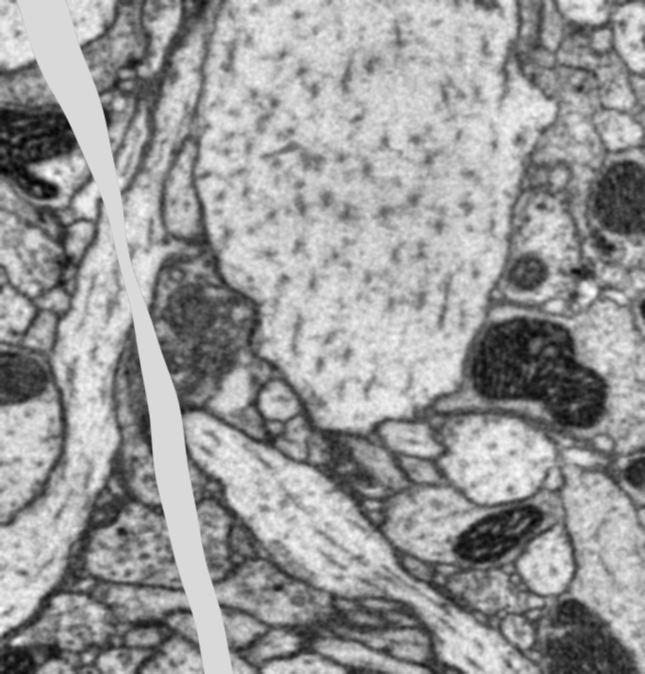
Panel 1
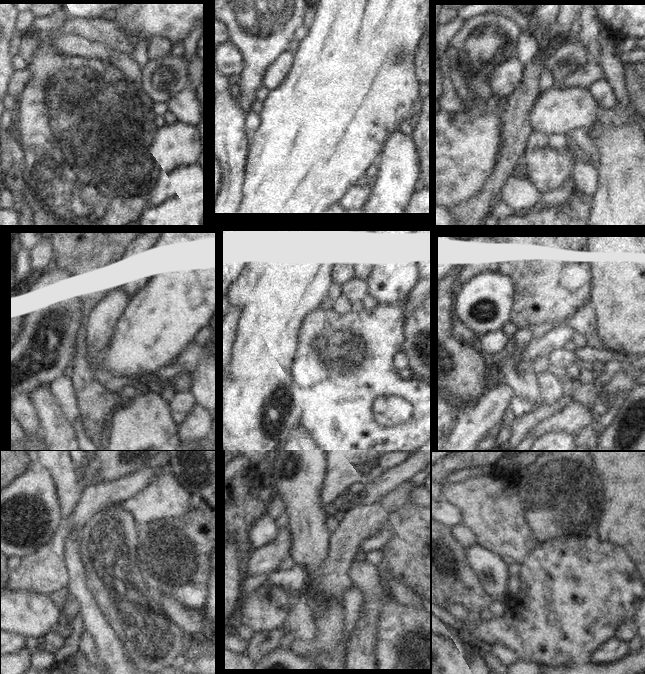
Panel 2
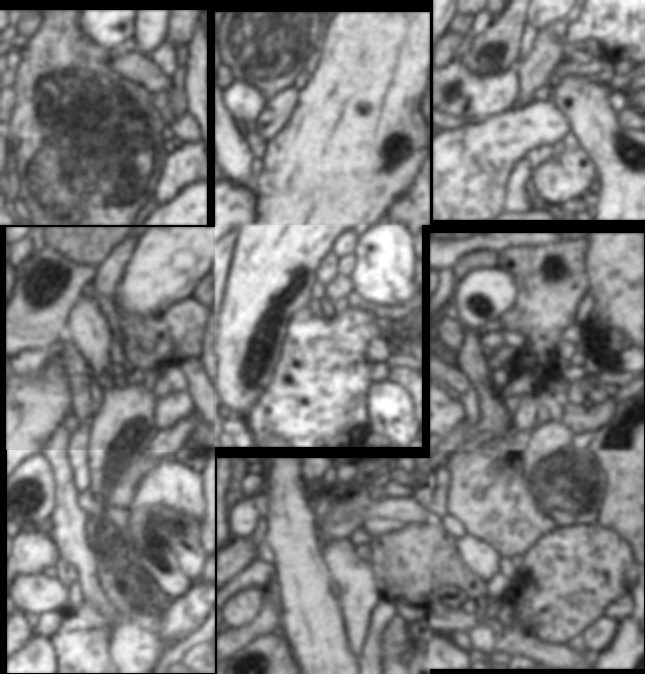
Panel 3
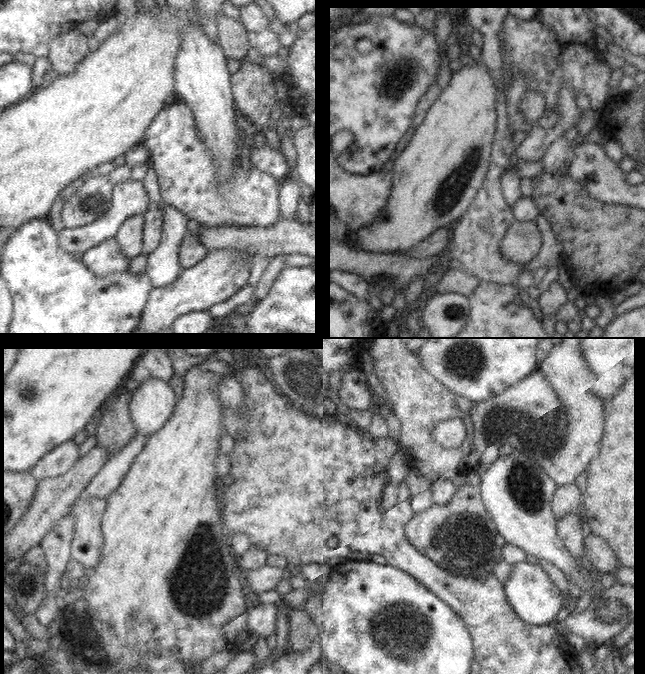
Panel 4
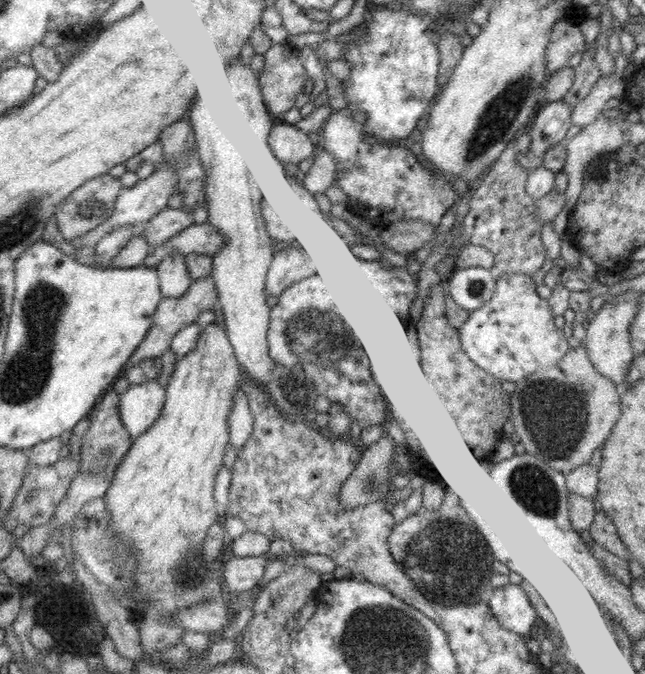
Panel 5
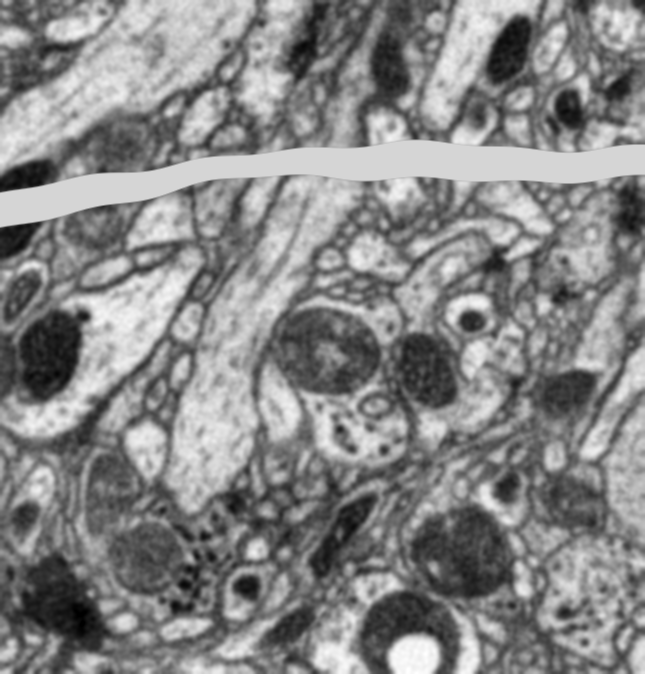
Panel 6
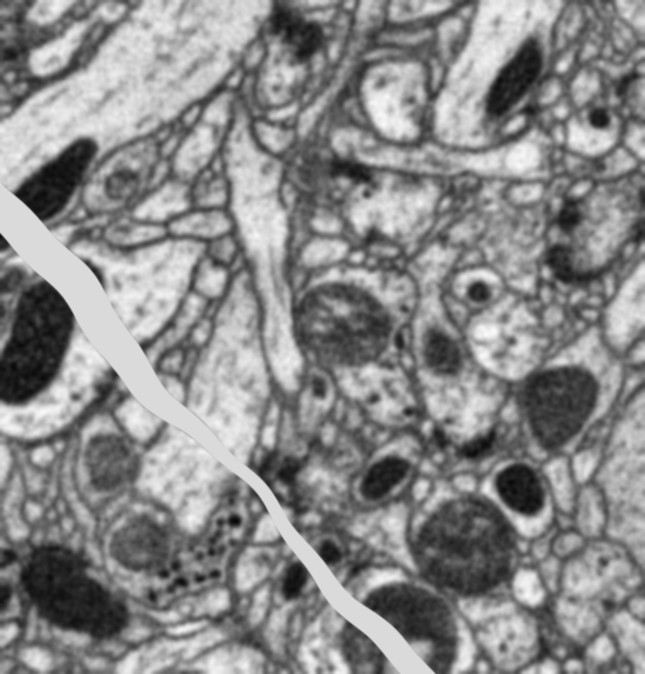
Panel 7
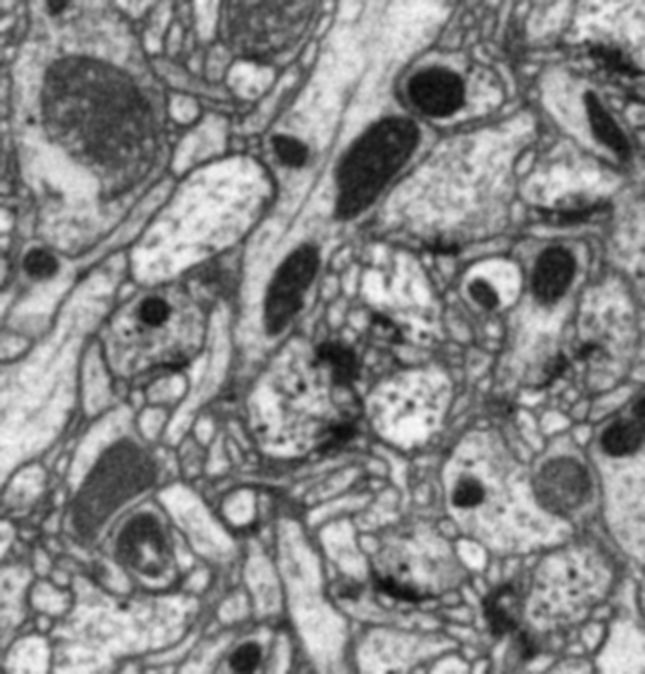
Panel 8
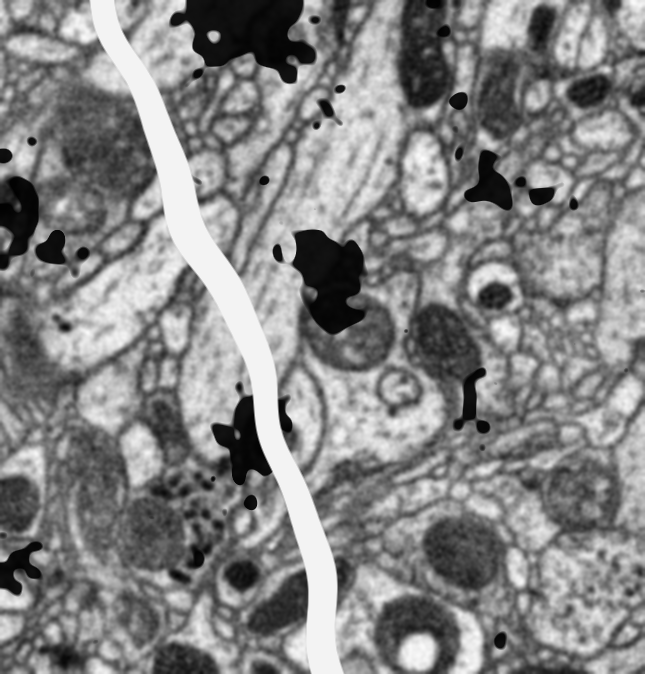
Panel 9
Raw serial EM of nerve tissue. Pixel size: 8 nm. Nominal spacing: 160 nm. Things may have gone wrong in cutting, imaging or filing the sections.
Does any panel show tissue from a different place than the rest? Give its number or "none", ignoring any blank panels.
1

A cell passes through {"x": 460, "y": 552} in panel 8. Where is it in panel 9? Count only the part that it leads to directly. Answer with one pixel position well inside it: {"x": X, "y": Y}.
{"x": 515, "y": 569}

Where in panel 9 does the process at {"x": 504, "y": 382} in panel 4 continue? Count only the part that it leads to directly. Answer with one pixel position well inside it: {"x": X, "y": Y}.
{"x": 504, "y": 331}

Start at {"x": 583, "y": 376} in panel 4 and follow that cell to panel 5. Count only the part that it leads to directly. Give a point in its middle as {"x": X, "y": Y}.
{"x": 608, "y": 347}

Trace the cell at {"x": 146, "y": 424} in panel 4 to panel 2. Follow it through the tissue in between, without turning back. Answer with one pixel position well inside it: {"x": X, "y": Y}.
{"x": 165, "y": 498}

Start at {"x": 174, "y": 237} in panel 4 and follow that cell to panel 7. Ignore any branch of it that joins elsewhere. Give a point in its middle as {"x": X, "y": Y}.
{"x": 210, "y": 279}

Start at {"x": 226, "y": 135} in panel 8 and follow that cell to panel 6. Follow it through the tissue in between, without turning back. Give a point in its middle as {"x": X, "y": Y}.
{"x": 167, "y": 220}

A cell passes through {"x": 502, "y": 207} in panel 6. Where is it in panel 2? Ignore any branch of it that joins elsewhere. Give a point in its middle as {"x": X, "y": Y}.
{"x": 545, "y": 170}

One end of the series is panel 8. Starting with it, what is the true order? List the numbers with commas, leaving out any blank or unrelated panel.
8, 3, 2, 9, 6, 7, 5, 4

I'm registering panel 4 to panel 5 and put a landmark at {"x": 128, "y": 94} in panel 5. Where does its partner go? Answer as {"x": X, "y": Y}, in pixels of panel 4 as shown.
{"x": 129, "y": 83}

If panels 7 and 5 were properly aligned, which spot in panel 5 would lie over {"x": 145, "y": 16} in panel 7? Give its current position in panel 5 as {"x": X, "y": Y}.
{"x": 111, "y": 40}

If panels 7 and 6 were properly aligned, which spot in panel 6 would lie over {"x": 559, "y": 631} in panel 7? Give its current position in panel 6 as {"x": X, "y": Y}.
{"x": 563, "y": 634}

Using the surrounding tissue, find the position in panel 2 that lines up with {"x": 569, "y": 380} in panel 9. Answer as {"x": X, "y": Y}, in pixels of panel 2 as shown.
{"x": 552, "y": 392}

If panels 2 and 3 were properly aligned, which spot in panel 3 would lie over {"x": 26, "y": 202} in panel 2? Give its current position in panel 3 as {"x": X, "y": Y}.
{"x": 25, "y": 210}

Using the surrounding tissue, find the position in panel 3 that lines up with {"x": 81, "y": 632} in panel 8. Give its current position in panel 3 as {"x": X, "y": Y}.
{"x": 87, "y": 630}

